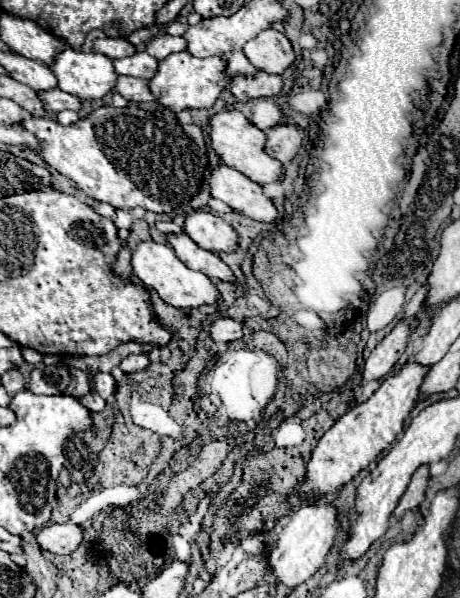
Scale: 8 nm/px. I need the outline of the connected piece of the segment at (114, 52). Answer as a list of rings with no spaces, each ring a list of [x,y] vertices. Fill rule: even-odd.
[[[96,39],[94,41],[94,51],[108,55],[110,59],[120,59],[126,55],[136,53],[136,47],[132,43],[128,43],[126,39]]]

